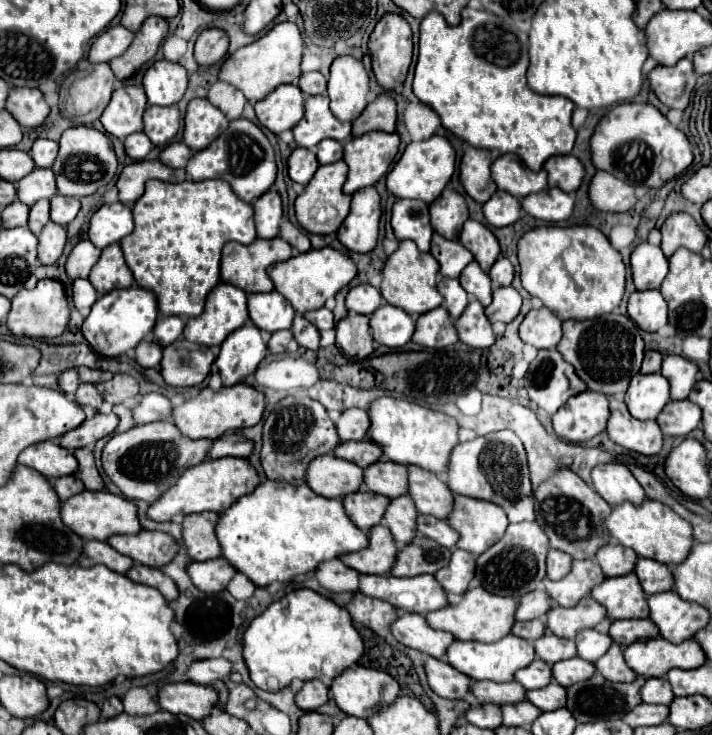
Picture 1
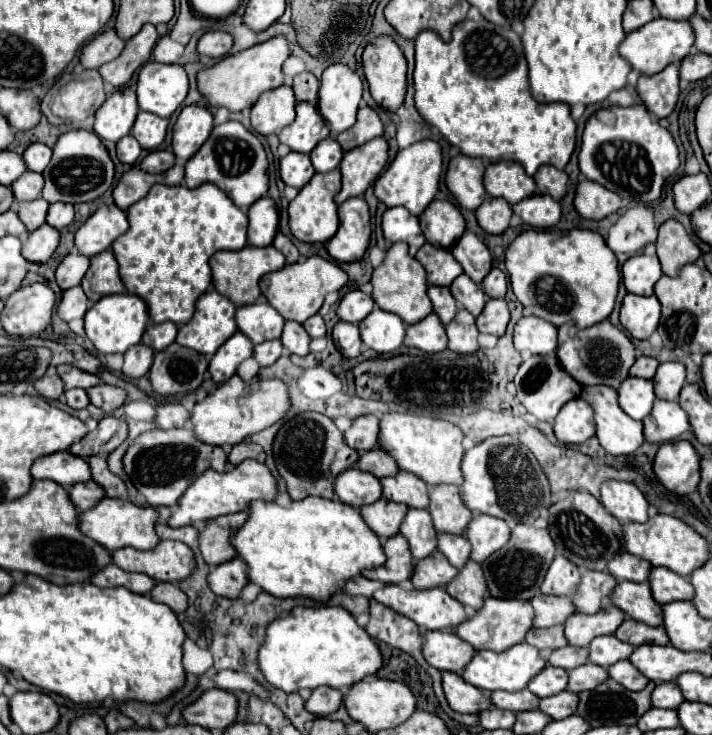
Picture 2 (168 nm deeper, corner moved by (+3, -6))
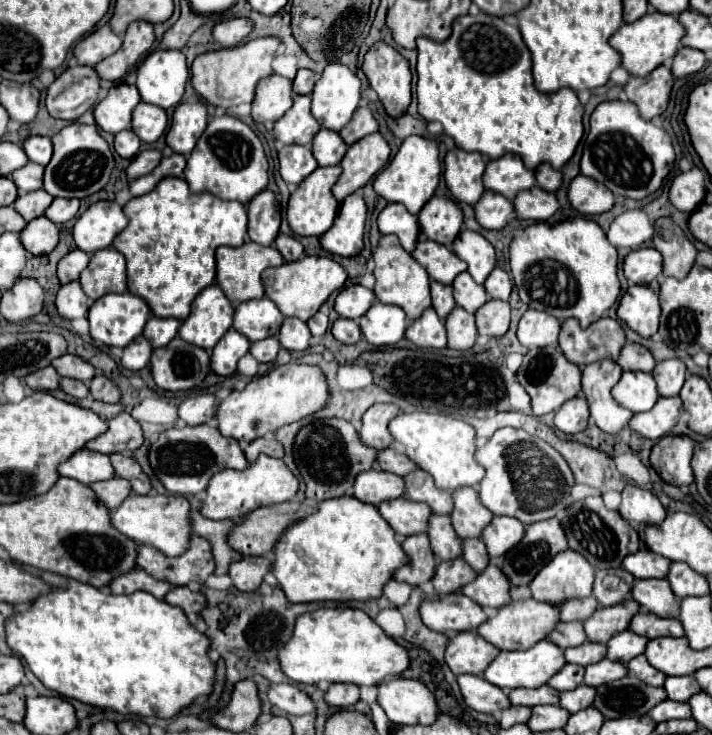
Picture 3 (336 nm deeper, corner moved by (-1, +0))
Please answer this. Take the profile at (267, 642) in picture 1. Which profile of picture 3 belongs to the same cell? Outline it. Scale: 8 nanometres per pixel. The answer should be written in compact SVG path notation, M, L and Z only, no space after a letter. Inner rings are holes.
M319 608L315 612L303 614L297 618L295 632L291 640L281 648L279 652L281 670L299 684L317 684L321 680L327 682L349 682L357 686L379 686L385 678L401 676L411 660L403 646L399 646L393 638L389 638L379 624L375 624L365 612L353 610L353 608Z

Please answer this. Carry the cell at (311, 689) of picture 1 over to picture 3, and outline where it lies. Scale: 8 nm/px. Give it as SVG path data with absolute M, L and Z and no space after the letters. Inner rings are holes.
M331 684L325 694L325 702L335 708L349 708L357 704L357 700L359 700L359 688L355 684Z

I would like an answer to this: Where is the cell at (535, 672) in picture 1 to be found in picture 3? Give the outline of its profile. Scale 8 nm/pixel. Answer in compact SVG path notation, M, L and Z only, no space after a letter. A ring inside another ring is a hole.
M567 664L563 670L557 672L557 676L553 676L549 680L551 688L557 688L559 692L563 690L573 690L577 686L583 684L583 676L585 676L585 668L577 666L577 664Z

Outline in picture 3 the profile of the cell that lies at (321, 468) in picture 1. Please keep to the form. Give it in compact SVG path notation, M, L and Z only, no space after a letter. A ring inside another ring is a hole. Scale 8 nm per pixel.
M369 470L357 476L353 486L353 496L361 502L379 506L385 500L403 498L405 496L405 482L397 474L389 474L383 470Z

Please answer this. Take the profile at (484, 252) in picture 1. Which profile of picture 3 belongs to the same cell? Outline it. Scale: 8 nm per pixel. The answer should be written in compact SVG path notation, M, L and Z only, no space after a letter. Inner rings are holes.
M463 230L457 236L457 240L453 242L453 252L463 262L467 262L467 272L479 284L485 282L485 278L491 274L497 262L495 248L491 246L491 242L487 242L481 234L471 230Z

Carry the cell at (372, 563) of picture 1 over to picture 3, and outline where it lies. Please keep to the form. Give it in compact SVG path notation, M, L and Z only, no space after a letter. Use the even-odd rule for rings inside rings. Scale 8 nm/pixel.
M427 534L409 536L403 542L403 550L407 552L411 562L401 566L393 578L397 582L405 582L411 586L419 586L423 582L429 582L433 578L433 570L435 570L435 554L431 552L429 536Z

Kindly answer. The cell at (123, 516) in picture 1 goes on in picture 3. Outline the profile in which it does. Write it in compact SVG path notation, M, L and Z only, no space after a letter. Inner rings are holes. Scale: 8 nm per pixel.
M131 494L115 512L111 512L113 526L125 536L133 538L137 544L153 546L167 556L179 556L189 548L191 528L191 504L183 496L161 496L161 494Z

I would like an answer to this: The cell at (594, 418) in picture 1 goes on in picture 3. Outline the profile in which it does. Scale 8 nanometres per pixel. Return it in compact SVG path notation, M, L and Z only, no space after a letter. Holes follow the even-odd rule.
M575 396L555 412L555 426L565 434L583 432L589 420L589 406L585 398Z

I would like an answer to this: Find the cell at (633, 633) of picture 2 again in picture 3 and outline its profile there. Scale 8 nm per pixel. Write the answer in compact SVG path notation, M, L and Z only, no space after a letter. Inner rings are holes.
M641 610L633 620L631 620L631 626L629 626L633 632L653 640L653 638L659 638L659 636L683 636L683 626L679 620L675 618L661 618L657 614L649 614L647 610Z

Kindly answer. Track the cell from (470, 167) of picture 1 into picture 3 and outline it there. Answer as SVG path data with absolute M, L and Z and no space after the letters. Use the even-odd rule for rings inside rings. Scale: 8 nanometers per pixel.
M453 148L445 154L443 178L457 202L475 204L481 198L481 194L485 192L481 180L483 170L485 160L479 152L465 152L461 148Z

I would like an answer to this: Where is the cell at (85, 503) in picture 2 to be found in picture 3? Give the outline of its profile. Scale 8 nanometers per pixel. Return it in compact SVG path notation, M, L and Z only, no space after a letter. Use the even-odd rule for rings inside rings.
M111 478L105 482L95 482L95 484L91 484L91 490L111 510L115 510L115 506L119 506L133 492L129 482L125 482L123 478Z

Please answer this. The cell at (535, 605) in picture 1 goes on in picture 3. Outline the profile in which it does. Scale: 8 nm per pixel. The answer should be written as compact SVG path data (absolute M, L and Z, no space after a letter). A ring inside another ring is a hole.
M579 598L579 600L567 600L559 606L561 610L561 622L573 622L573 620L585 620L593 616L593 612L599 608L597 598Z

